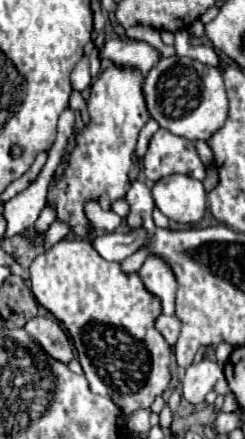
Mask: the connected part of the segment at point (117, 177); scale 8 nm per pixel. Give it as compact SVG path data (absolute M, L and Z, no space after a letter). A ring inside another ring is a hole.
M112 64L90 86L90 98L88 98L90 120L88 124L82 126L82 130L74 138L74 148L70 152L66 172L60 178L54 176L48 186L48 204L54 206L56 220L68 224L70 236L90 236L92 234L90 220L84 214L86 202L96 200L102 206L102 210L110 210L112 202L124 198L130 184L138 178L140 158L136 156L136 140L138 140L140 128L150 120L150 114L146 110L146 100L142 94L142 82L144 82L144 74L140 70Z

